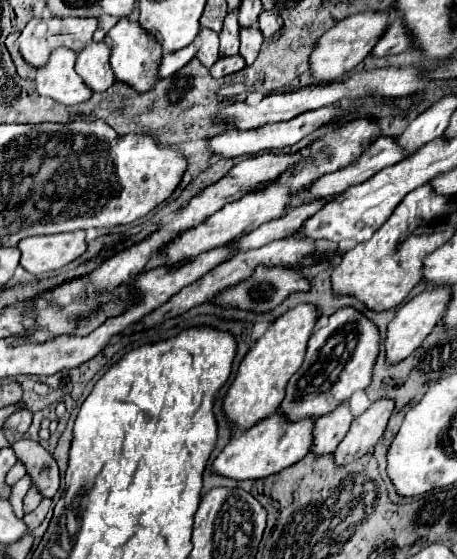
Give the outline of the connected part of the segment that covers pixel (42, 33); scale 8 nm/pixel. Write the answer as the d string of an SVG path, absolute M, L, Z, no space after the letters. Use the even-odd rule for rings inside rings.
M66 17L66 19L32 19L18 37L18 47L22 57L32 67L42 67L48 55L56 47L66 47L72 51L82 51L92 43L92 35L98 27L98 19L86 17Z

